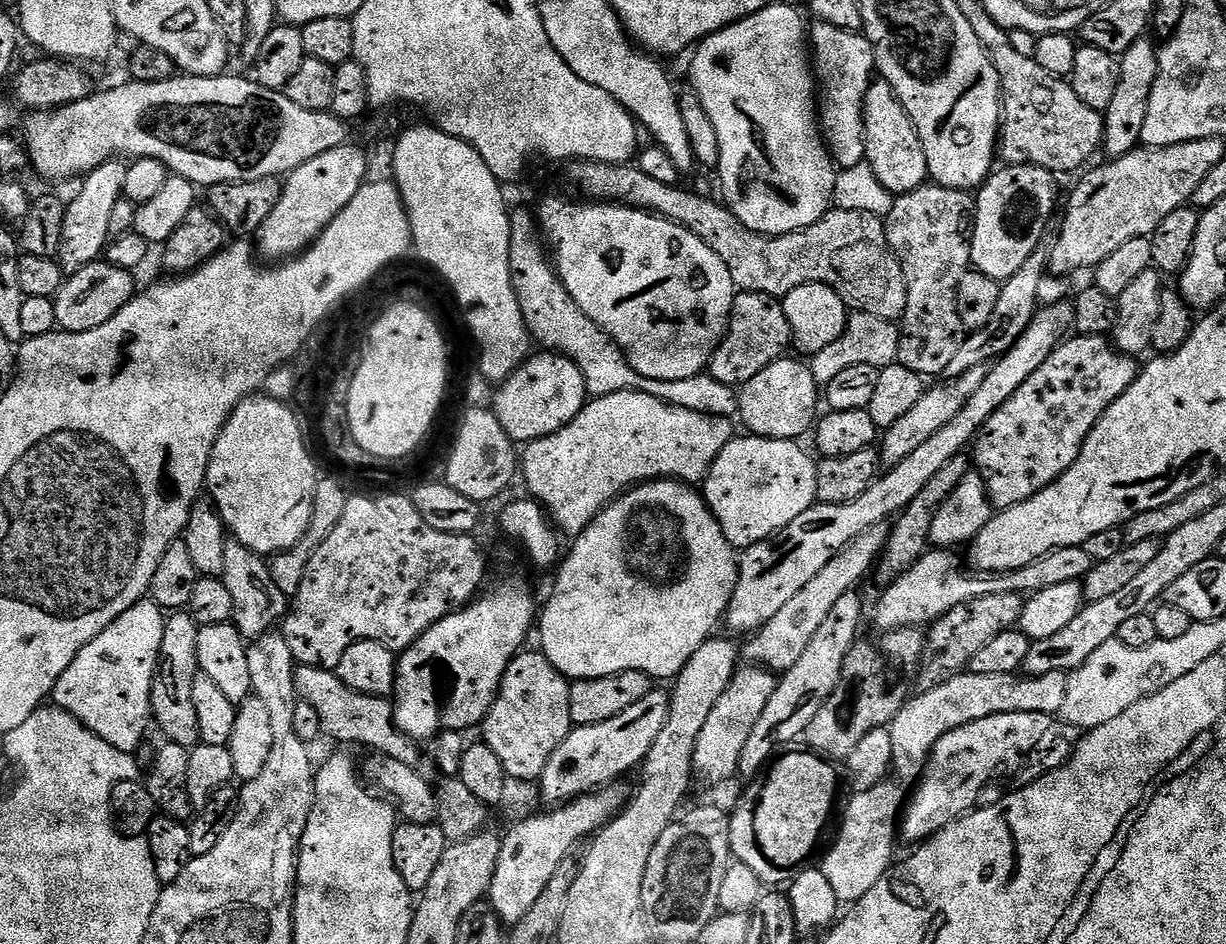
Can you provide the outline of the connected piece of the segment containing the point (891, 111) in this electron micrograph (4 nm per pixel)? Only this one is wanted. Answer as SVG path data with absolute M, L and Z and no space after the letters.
M873 79L864 99L864 159L878 174L878 182L896 196L921 188L929 179L926 154L912 119L885 80Z

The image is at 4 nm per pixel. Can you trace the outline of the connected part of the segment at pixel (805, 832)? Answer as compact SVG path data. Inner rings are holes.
M815 750L784 752L777 755L751 781L744 792L740 805L730 812L730 842L732 855L737 861L751 865L761 877L767 877L768 864L772 868L799 869L807 865L812 855L823 853L836 839L840 830L842 800L840 804L840 772L832 766L833 761ZM766 836L782 836L784 842L768 842Z

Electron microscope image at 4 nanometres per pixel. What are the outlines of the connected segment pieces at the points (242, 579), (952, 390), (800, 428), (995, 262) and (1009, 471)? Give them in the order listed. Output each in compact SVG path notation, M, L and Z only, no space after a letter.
M230 538L226 542L226 554L222 561L220 576L226 582L226 590L230 590L230 598L234 602L232 620L245 638L255 638L283 621L289 611L290 600L289 597L282 594L282 590L278 590L278 586L274 586L269 561L261 553L250 550L241 540Z
M988 364L974 366L974 370L966 370L966 374L951 377L947 382L933 383L936 385L933 388L931 385L922 394L922 398L918 398L917 404L902 418L898 418L898 422L894 422L894 426L883 429L882 439L878 444L881 465L885 469L898 466L898 462L902 462L902 458L906 458L912 451L918 450L918 446L922 446L922 442L929 440L933 434L938 434L938 430L942 430L942 426L946 426L946 422L950 422L950 418L954 418L954 414L958 414L962 410L962 406L966 406L966 402L978 390L978 386L982 386L982 382L986 382L988 370Z
M781 358L776 360L770 366L766 366L766 370L762 370L762 374L754 374L754 378L750 378L750 382L746 382L739 389L740 410L739 419L744 419L744 424L749 433L757 436L769 436L775 440L796 440L813 431L814 425L818 420L818 411L816 407L822 404L822 388L817 384L811 367L807 363L804 364L800 360L788 360L789 358Z
M1034 164L1000 166L980 185L972 226L972 262L975 271L1006 281L1041 247L1044 231L1056 208L1057 173Z
M1076 334L1057 346L1054 354L1018 386L1016 393L988 419L974 441L974 464L988 486L993 509L1003 510L1034 498L1034 494L1046 490L1046 486L1074 466L1090 430L1094 430L1104 411L1136 381L1138 364L1132 360L1135 359L1118 350L1107 335Z

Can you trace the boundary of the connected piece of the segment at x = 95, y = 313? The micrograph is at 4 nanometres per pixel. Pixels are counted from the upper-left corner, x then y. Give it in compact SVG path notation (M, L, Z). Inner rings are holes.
M107 262L88 264L82 270L71 273L52 301L56 328L61 332L85 332L114 318L114 314L118 314L118 310L122 310L122 306L126 306L137 295L138 287L132 276L135 275L129 269Z

